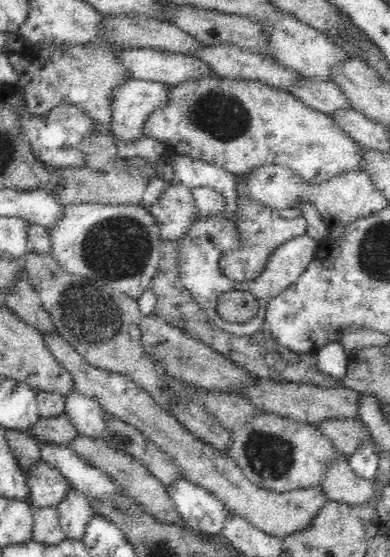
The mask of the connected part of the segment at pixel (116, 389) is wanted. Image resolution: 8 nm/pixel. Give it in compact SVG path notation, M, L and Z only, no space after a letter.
M44 333L43 339L48 350L73 377L74 389L77 392L94 397L110 415L134 425L175 461L182 477L214 493L214 496L223 502L230 513L242 517L261 531L279 538L299 533L313 523L314 517L317 517L319 510L329 500L321 485L283 493L259 488L258 485L249 481L227 452L215 449L189 433L175 416L157 405L144 389L126 375L103 371L89 365L64 337L56 333Z

